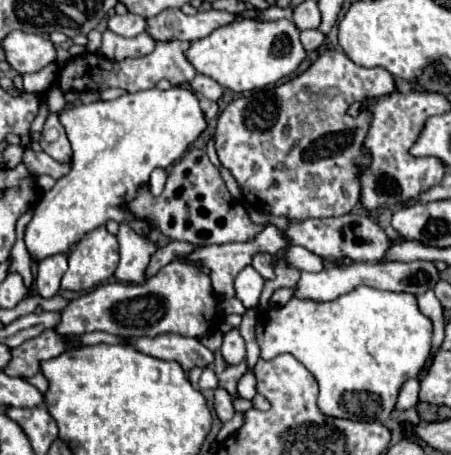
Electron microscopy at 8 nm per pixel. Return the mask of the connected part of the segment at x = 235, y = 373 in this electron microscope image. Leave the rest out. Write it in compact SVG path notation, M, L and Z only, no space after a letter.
M244 358L240 364L226 366L226 368L218 374L218 388L224 388L228 394L238 396L238 394L236 394L236 384L238 384L238 380L240 380L246 372L248 372L246 358Z

